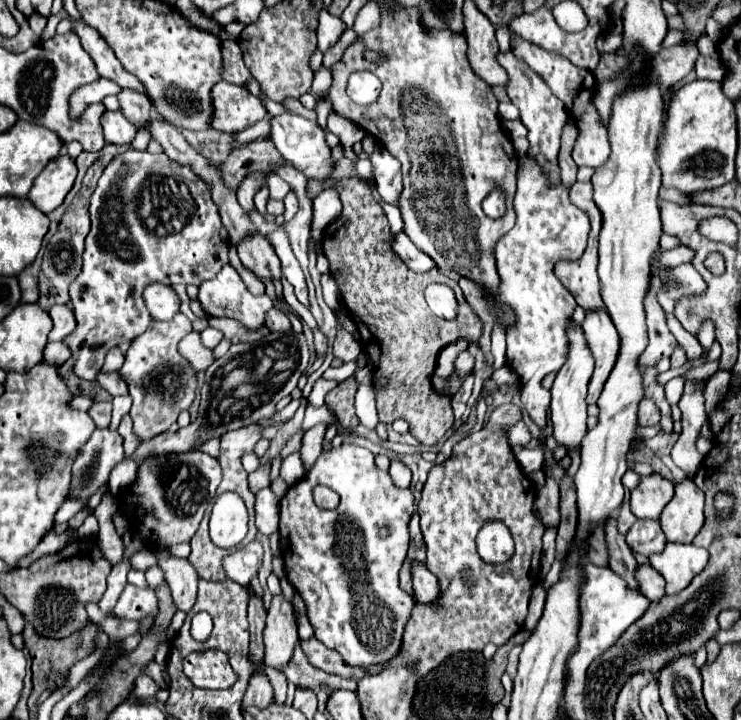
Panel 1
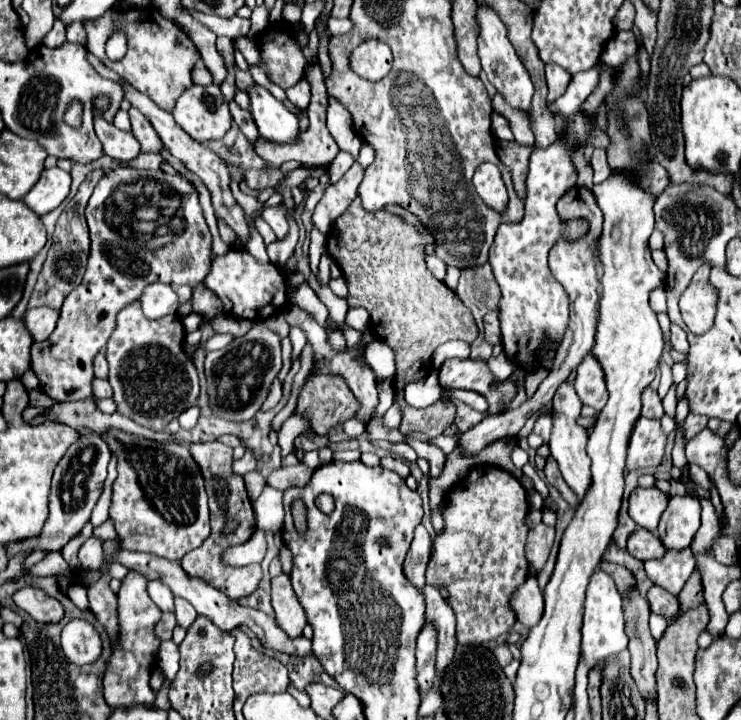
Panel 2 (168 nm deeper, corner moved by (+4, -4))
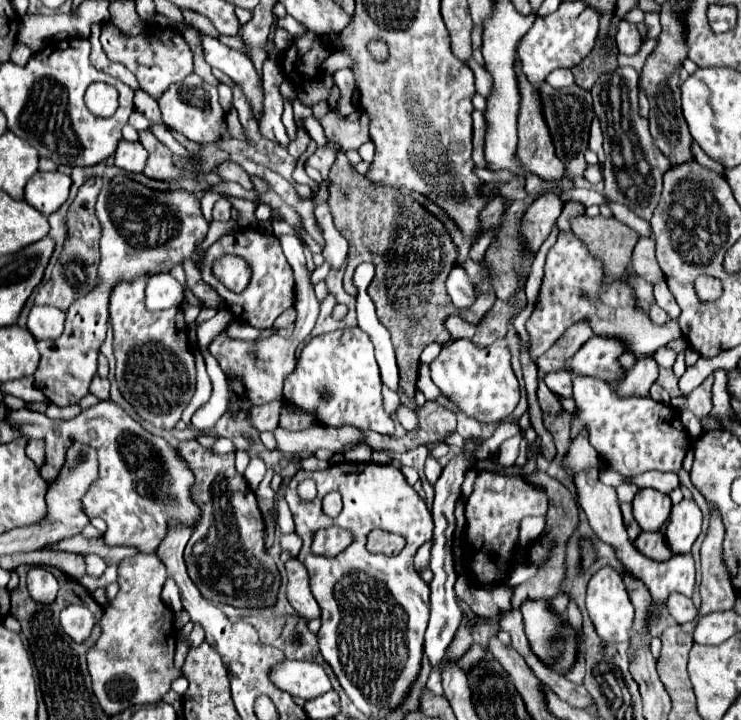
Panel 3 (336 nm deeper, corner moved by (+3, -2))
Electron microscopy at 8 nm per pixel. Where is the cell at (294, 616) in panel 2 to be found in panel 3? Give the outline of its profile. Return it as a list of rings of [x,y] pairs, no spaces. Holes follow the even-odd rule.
[[[289,559],[285,563],[285,569],[287,569],[287,599],[291,603],[291,607],[301,615],[305,617],[307,621],[311,619],[317,619],[319,617],[319,605],[317,601],[313,599],[311,591],[309,591],[309,575],[303,567],[303,563],[299,559]]]

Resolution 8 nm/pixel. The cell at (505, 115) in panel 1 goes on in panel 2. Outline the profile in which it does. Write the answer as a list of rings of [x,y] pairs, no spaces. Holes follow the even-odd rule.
[[[600,59],[592,69],[584,71],[584,73],[572,75],[572,81],[570,81],[570,85],[568,85],[568,91],[550,105],[550,111],[552,111],[552,113],[562,111],[564,115],[576,113],[576,109],[580,109],[580,105],[588,99],[588,95],[590,95],[590,93],[594,91],[594,87],[598,85],[602,65],[604,65],[604,61]]]

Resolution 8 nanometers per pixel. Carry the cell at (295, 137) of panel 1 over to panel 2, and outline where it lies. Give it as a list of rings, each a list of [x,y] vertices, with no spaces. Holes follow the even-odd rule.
[[[252,85],[248,91],[250,115],[258,133],[272,143],[294,143],[300,129],[298,119],[266,87]]]

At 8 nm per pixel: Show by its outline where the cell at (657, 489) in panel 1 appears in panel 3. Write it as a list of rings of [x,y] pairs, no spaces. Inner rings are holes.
[[[639,489],[633,499],[633,515],[643,531],[659,531],[671,511],[671,499],[657,489]]]

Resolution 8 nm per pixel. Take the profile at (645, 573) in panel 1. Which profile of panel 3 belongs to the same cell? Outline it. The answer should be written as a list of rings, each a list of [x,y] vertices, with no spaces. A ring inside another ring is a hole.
[[[671,593],[665,601],[665,607],[669,611],[669,615],[677,621],[677,623],[689,623],[695,619],[697,615],[697,609],[695,605],[691,603],[689,597],[681,595],[681,593]]]

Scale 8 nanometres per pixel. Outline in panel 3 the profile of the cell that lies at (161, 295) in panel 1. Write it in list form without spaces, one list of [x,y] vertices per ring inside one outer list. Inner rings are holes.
[[[151,275],[145,289],[145,305],[149,311],[163,311],[169,307],[179,307],[185,299],[183,287],[171,275]]]

